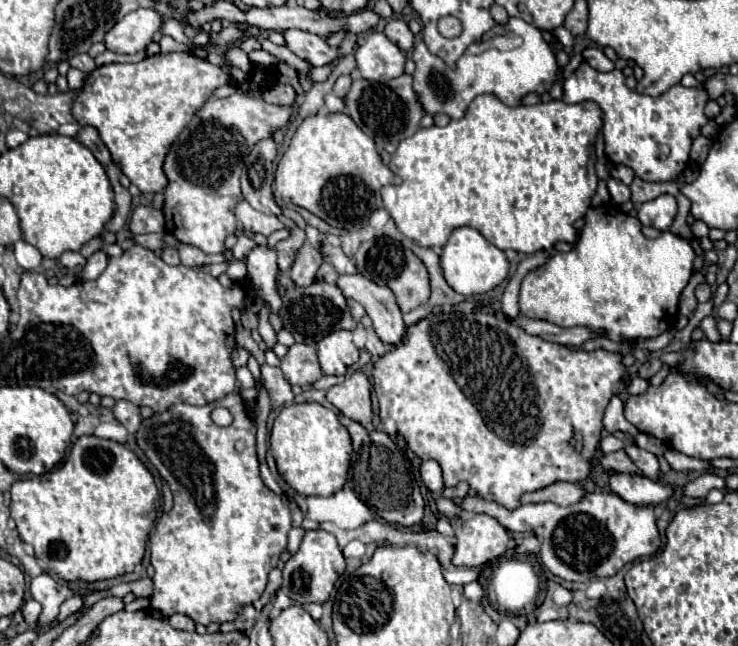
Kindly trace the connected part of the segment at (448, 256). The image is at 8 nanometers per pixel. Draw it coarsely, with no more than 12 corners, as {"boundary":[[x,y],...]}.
{"boundary":[[458,227],[442,249],[446,283],[460,295],[508,277],[504,251]]}

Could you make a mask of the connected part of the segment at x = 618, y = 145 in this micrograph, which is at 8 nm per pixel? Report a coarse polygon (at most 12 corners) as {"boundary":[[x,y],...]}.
{"boundary":[[586,61],[564,103],[602,109],[606,157],[678,181],[708,123],[702,87],[630,91]]}

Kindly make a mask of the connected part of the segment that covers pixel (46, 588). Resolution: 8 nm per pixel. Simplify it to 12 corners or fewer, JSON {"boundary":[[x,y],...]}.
{"boundary":[[48,573],[30,581],[32,599],[42,605],[34,629],[58,619],[60,605],[74,595]]}

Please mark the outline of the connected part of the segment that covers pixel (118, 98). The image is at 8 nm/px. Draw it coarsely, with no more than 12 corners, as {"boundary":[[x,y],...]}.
{"boundary":[[190,53],[88,75],[72,115],[94,125],[144,195],[194,113],[228,83]]}

